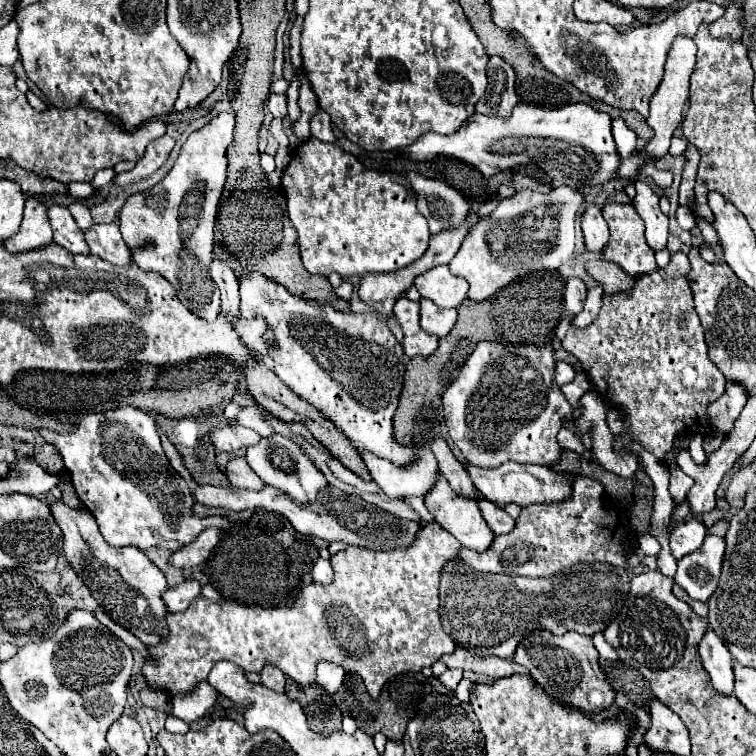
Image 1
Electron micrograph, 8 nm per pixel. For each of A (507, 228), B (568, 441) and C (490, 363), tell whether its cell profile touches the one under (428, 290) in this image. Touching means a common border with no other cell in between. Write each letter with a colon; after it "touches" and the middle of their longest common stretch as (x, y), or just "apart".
A: touches (461, 277)
B: apart
C: apart

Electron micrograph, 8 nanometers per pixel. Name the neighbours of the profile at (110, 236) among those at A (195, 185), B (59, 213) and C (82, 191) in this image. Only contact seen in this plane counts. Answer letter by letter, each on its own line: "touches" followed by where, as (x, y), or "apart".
A: touches (124, 241)
B: touches (87, 242)
C: apart

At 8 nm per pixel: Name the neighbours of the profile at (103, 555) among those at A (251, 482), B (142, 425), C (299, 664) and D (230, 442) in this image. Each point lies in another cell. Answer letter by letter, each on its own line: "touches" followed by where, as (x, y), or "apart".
A: apart
B: touches (103, 536)
C: touches (165, 634)
D: apart

